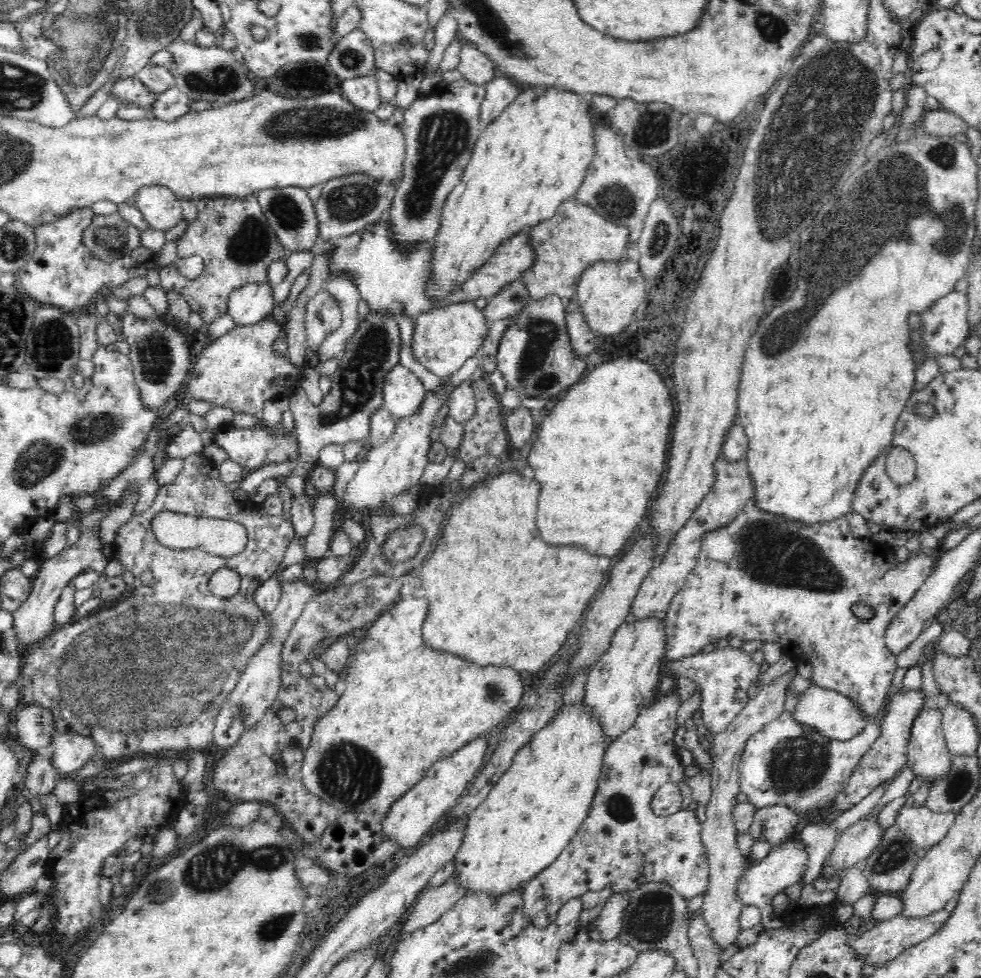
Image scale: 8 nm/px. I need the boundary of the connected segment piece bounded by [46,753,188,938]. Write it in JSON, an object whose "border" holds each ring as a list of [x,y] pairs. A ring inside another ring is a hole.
{"border":[[[156,753],[160,755],[158,758],[158,762],[156,762],[156,766],[150,770],[150,779],[148,785],[142,790],[136,790],[132,792],[130,796],[120,796],[120,798],[116,798],[116,800],[108,800],[108,798],[104,798],[104,796],[97,796],[92,794],[83,794],[80,791],[79,797],[72,802],[66,803],[62,805],[62,818],[60,818],[60,824],[58,824],[58,832],[60,832],[60,840],[58,840],[58,844],[54,846],[54,848],[48,848],[48,858],[46,864],[46,874],[52,876],[52,886],[50,888],[50,892],[48,892],[48,904],[53,904],[50,906],[54,910],[56,910],[56,914],[54,914],[52,923],[52,928],[54,928],[54,934],[58,934],[58,936],[64,936],[64,938],[70,938],[70,936],[76,936],[78,932],[84,931],[86,926],[89,926],[91,920],[97,918],[101,915],[100,910],[102,910],[102,905],[100,905],[100,898],[98,894],[99,891],[99,881],[102,877],[102,866],[104,866],[104,860],[109,856],[118,856],[118,852],[124,848],[124,844],[129,840],[136,840],[136,838],[140,839],[142,836],[142,830],[148,830],[148,828],[154,828],[154,830],[162,830],[163,828],[173,828],[174,818],[176,818],[176,814],[184,808],[186,805],[186,792],[188,791],[184,785],[182,785],[180,781],[180,777],[176,775],[176,771],[174,771],[174,766],[172,765],[172,758],[165,758],[164,754]]]}

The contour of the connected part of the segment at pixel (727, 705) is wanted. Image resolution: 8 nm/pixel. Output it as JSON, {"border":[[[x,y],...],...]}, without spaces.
{"border":[[[728,646],[708,653],[696,653],[666,664],[666,672],[674,674],[675,678],[686,677],[696,683],[696,689],[701,694],[699,720],[713,735],[722,732],[749,700],[748,689],[760,674],[761,665],[754,662],[750,655],[751,653],[740,648]]]}

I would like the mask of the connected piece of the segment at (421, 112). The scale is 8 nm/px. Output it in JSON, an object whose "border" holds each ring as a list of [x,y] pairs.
{"border":[[[460,78],[460,80],[456,80],[456,82],[450,82],[448,86],[445,84],[438,85],[430,92],[430,94],[418,94],[416,98],[414,98],[414,102],[408,106],[408,109],[404,111],[404,121],[406,127],[407,134],[407,158],[405,159],[404,166],[404,178],[402,178],[402,182],[400,184],[396,184],[394,198],[391,202],[391,220],[393,220],[393,234],[394,241],[400,241],[400,243],[404,243],[404,245],[411,245],[412,243],[417,243],[418,241],[429,241],[430,239],[434,239],[436,235],[438,235],[444,211],[444,204],[446,202],[448,194],[454,190],[454,187],[457,185],[457,182],[460,182],[460,179],[463,175],[463,170],[470,160],[470,156],[472,156],[472,150],[474,149],[476,140],[478,140],[480,133],[484,130],[487,125],[484,121],[482,121],[481,117],[481,104],[482,100],[484,100],[484,95],[486,95],[486,88],[484,85],[479,86],[474,82],[470,82],[466,78]]]}

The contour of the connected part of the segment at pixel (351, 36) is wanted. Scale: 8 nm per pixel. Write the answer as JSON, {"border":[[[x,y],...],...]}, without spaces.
{"border":[[[359,26],[339,36],[328,53],[326,64],[341,81],[375,72],[377,68],[370,37]]]}

